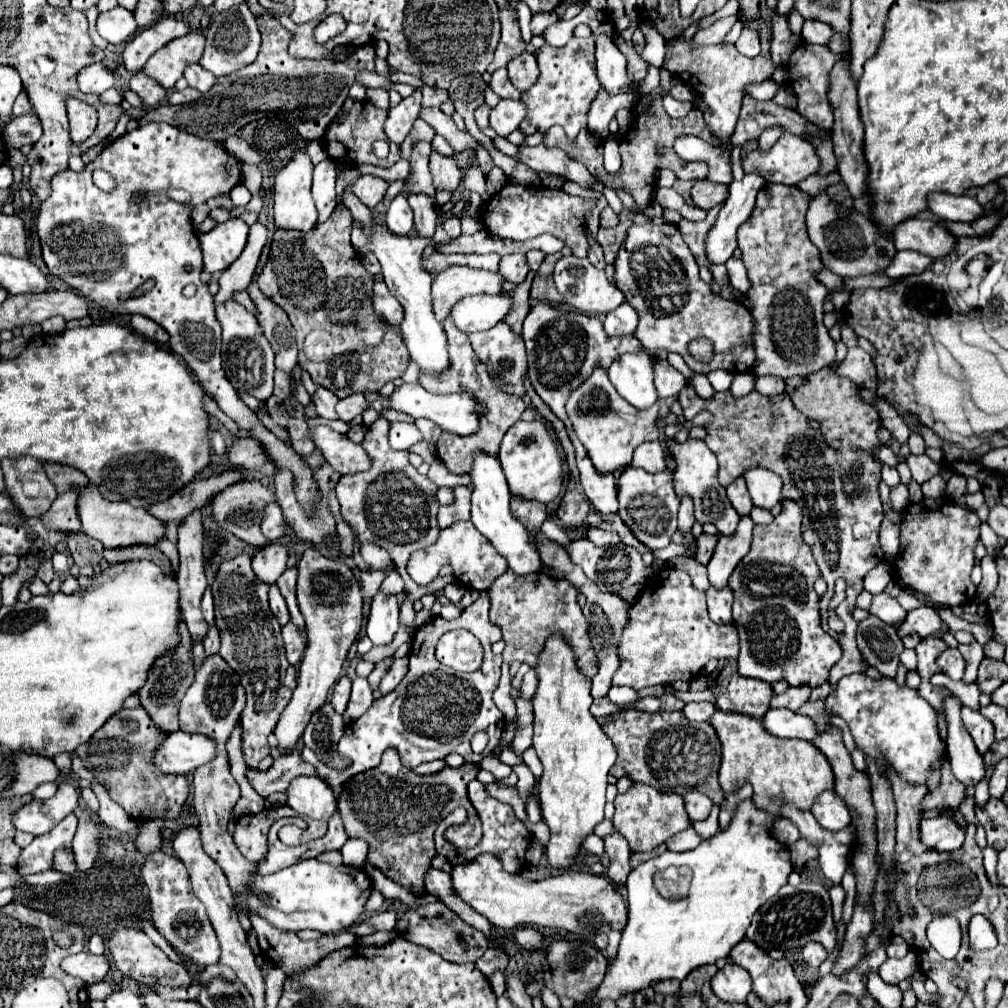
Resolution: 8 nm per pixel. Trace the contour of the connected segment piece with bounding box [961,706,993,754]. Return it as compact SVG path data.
M963 708L961 712L961 718L963 718L963 724L967 728L967 732L971 734L979 754L985 754L989 750L989 746L993 744L993 726L987 718L983 718L979 712L971 710L971 708Z

